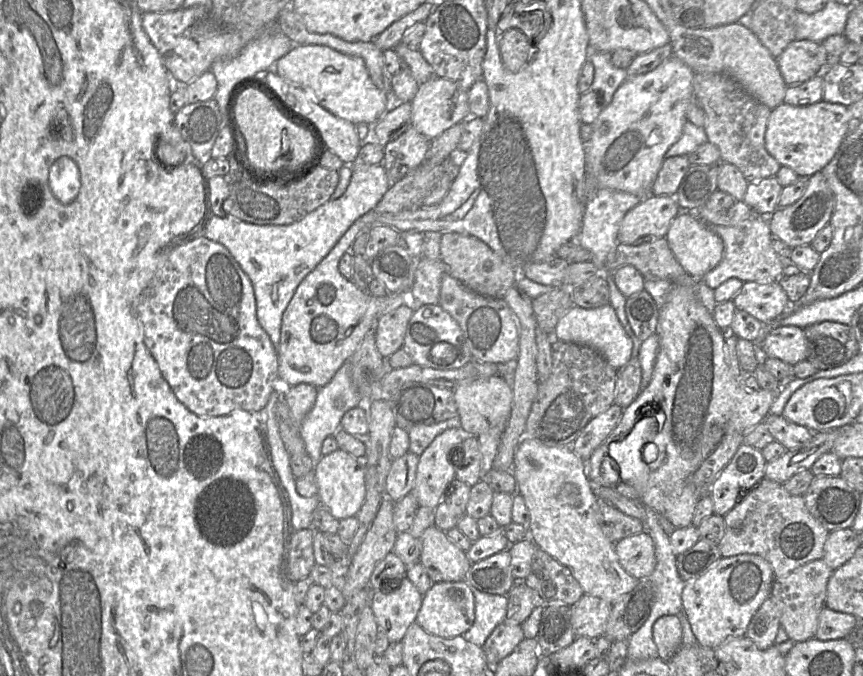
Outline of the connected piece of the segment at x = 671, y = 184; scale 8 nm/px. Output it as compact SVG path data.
M686 155L664 159L650 195L675 197L682 179L690 166L691 164Z

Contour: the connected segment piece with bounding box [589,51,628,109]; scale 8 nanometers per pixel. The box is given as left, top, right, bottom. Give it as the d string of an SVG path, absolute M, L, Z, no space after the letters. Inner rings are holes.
M590 51L589 60L594 66L594 80L590 90L599 97L602 109L612 100L620 85L628 78L627 70L612 63L612 53Z

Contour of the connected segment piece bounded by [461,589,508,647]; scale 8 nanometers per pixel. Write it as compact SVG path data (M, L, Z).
M473 590L475 619L471 628L461 636L468 642L482 647L492 631L506 618L507 595L494 595Z

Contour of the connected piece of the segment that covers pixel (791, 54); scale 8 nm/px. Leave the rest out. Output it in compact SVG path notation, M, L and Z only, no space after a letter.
M794 40L776 60L785 83L791 86L822 75L825 52L819 42Z

